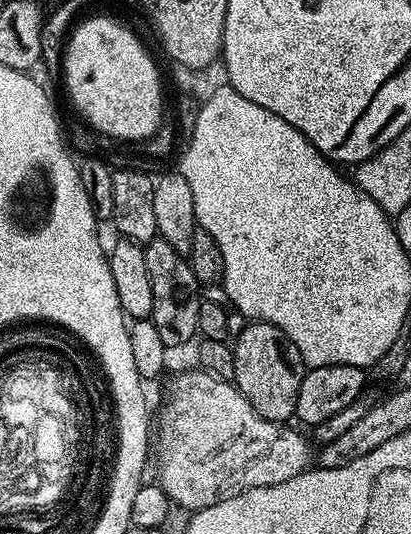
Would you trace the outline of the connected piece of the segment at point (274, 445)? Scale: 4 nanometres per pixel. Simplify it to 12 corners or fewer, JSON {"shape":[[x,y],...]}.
{"shape":[[232,381],[168,382],[159,478],[190,510],[273,486],[312,441]]}

